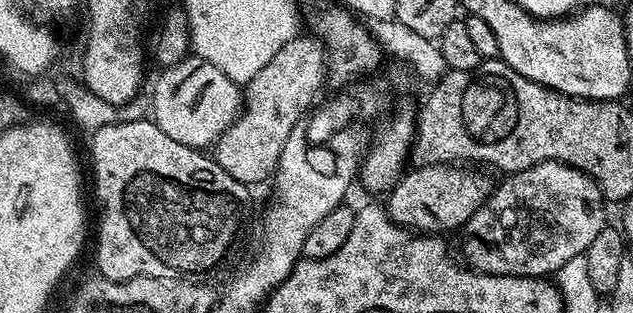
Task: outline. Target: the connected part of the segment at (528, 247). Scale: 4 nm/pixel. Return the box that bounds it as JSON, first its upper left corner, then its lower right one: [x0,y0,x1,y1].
[466,159,606,277]

